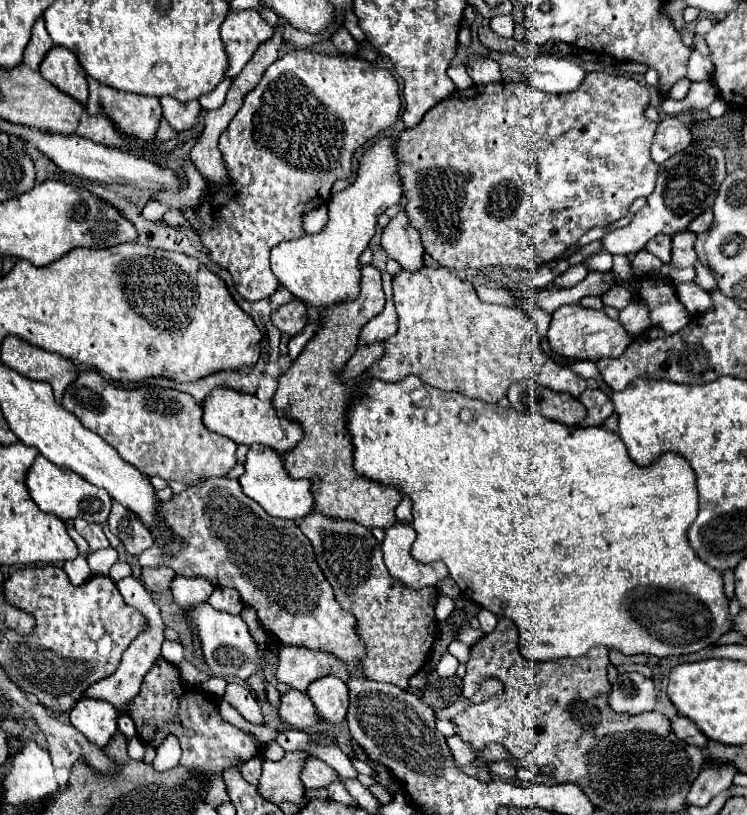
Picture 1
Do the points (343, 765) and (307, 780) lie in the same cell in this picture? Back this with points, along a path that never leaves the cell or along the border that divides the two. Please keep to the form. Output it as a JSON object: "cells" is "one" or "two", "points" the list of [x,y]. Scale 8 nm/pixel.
{"cells":"two","points":[[313,757],[318,757],[320,760],[326,762],[326,764],[329,764],[331,765],[331,767],[334,767],[338,771],[339,778]]}

